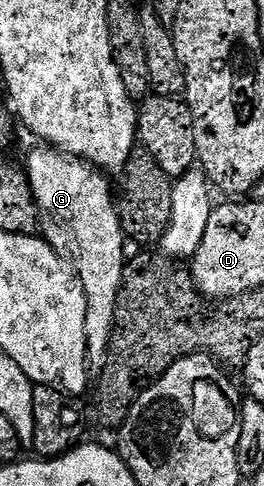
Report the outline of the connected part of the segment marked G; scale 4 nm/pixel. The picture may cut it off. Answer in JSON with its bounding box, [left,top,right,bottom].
[25,145,127,355]

